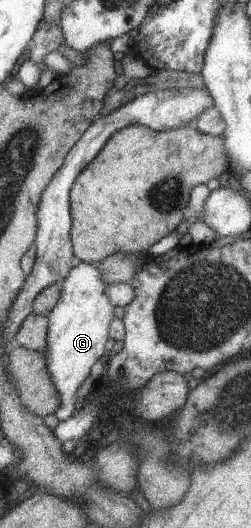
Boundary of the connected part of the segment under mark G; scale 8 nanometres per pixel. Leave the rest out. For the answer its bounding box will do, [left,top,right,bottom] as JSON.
[45,263,114,421]

